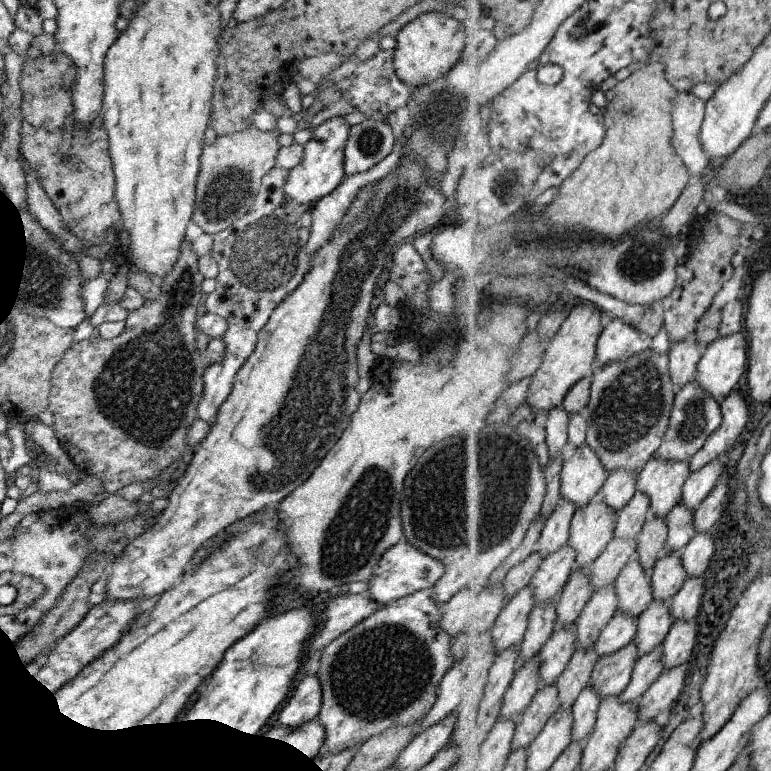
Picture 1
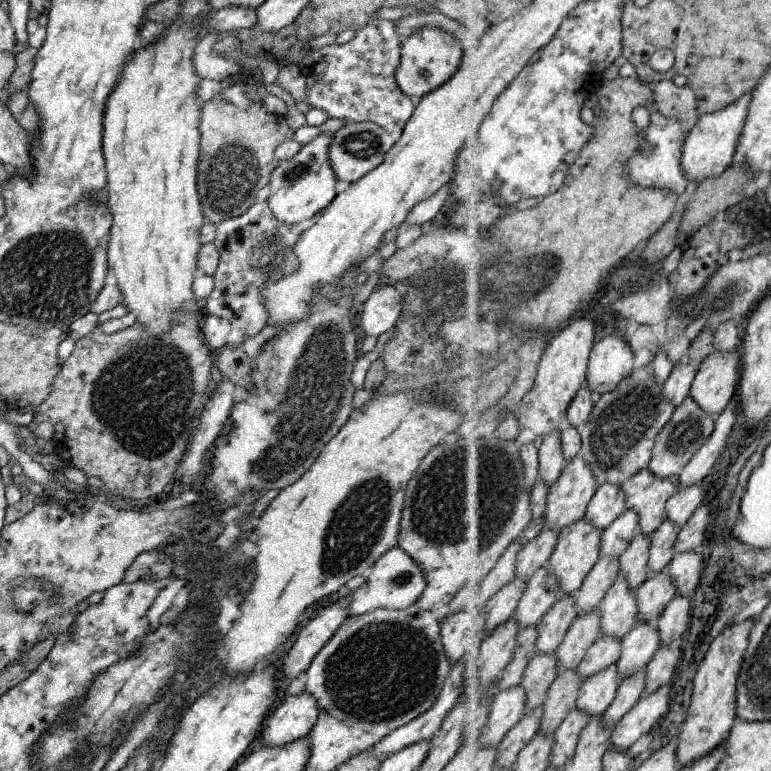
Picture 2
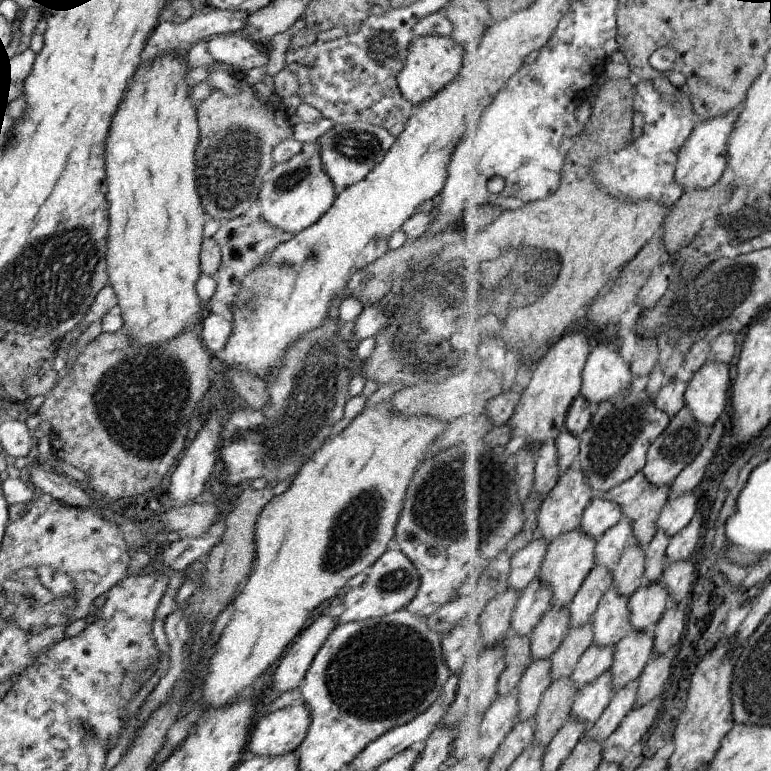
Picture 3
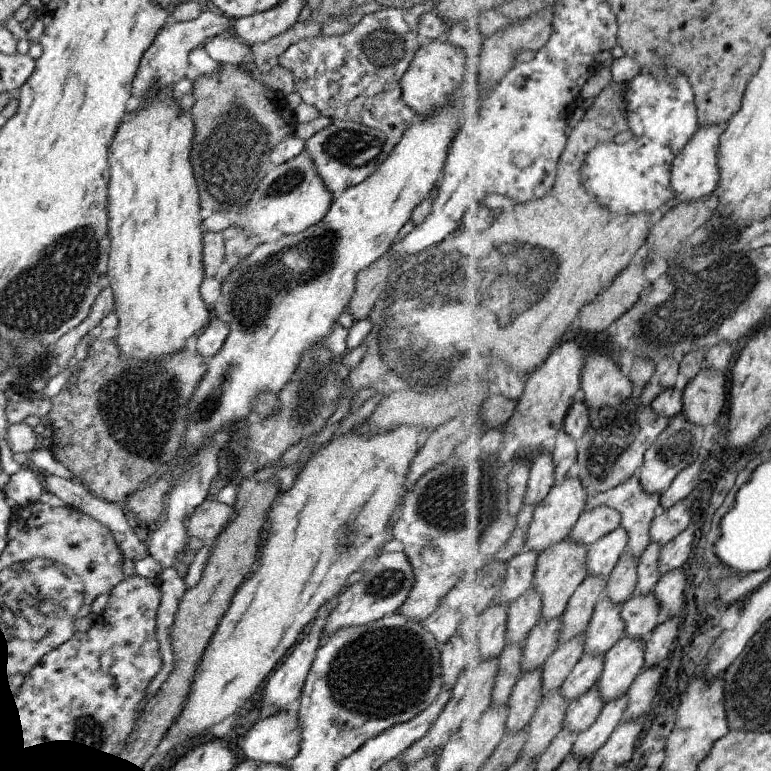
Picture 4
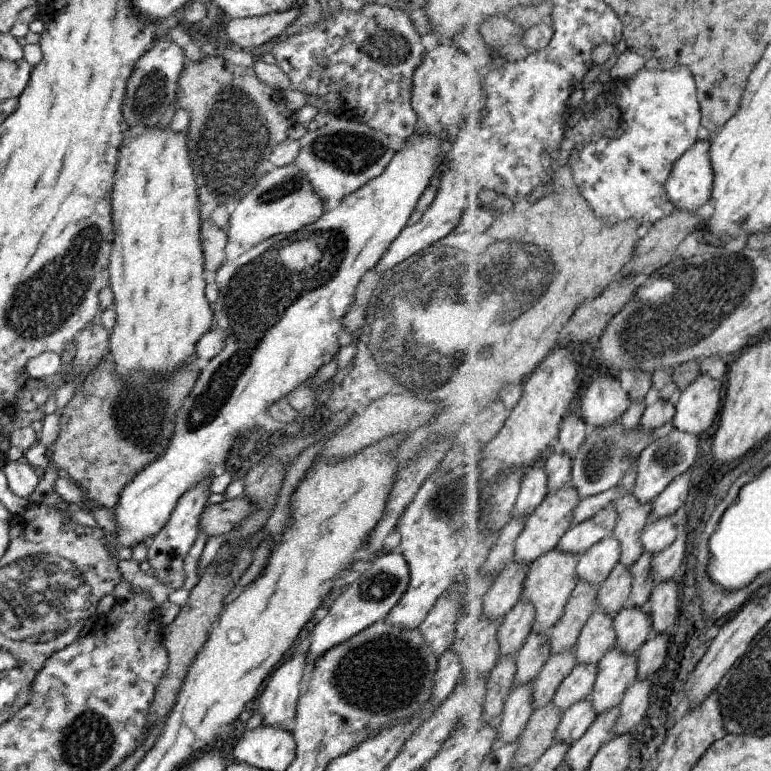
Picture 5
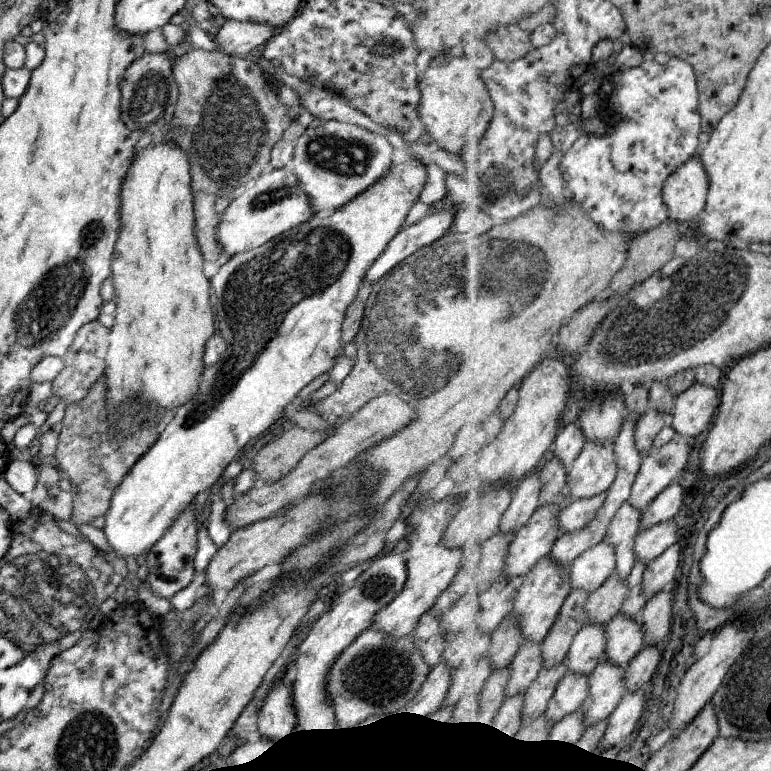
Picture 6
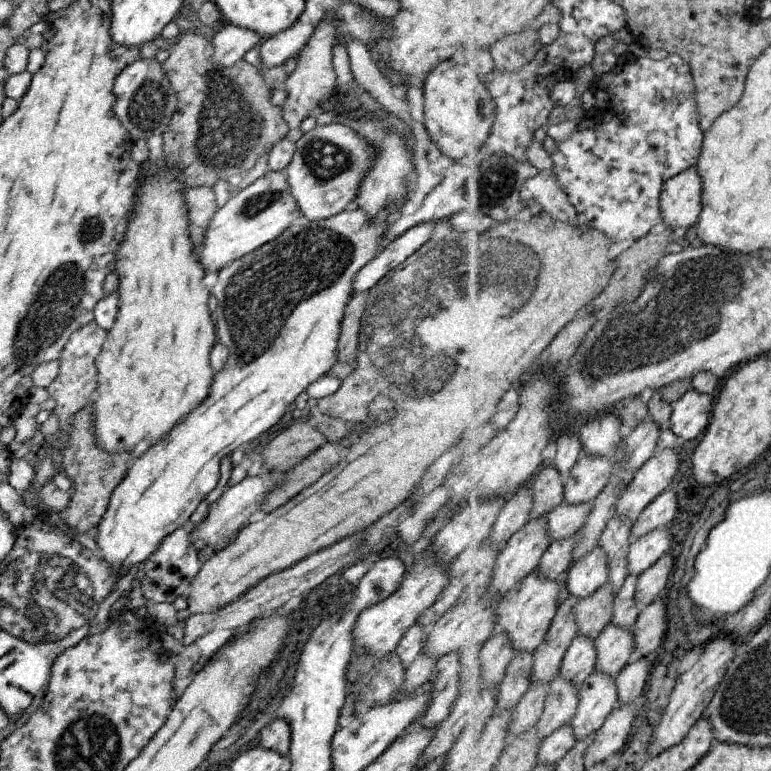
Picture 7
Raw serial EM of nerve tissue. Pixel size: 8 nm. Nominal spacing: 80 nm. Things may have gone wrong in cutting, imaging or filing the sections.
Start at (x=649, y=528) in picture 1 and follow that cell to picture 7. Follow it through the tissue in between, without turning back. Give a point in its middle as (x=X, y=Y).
(x=595, y=613)

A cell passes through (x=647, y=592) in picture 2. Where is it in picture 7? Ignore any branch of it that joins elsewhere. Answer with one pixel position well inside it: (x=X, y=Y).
(x=616, y=644)

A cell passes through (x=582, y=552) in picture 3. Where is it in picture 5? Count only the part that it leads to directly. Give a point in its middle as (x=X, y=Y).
(x=553, y=578)

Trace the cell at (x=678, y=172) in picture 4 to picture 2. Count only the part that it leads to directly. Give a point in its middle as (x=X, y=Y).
(x=710, y=150)

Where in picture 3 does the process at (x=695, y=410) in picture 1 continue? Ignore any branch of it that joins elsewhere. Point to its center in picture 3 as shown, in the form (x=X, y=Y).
(x=684, y=441)

